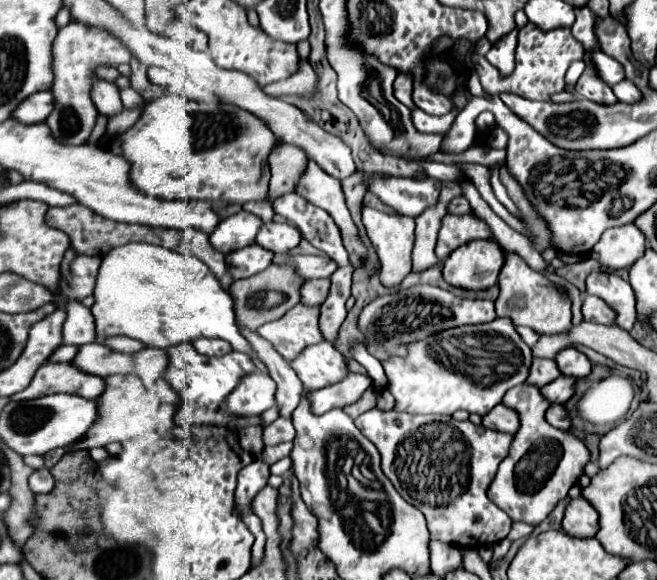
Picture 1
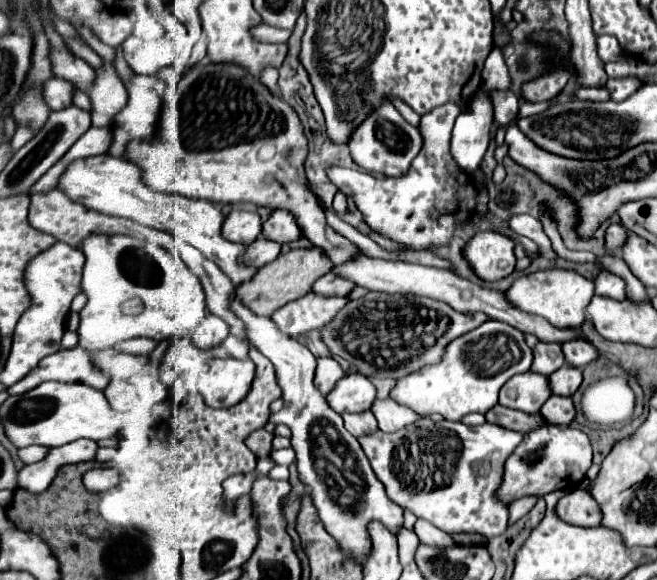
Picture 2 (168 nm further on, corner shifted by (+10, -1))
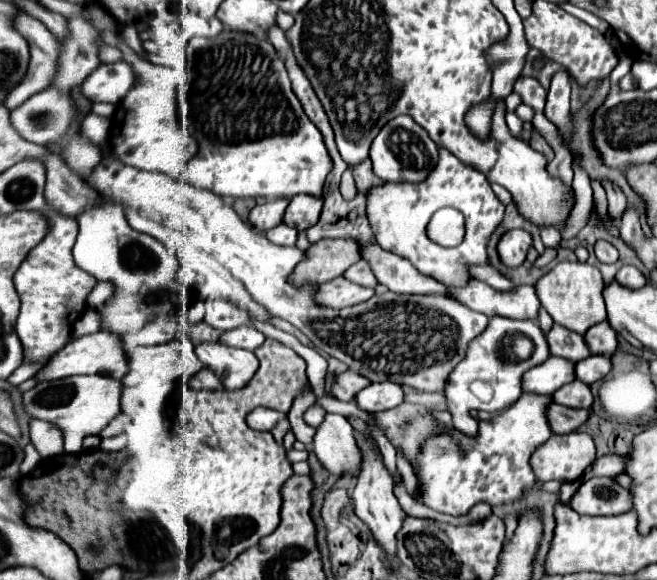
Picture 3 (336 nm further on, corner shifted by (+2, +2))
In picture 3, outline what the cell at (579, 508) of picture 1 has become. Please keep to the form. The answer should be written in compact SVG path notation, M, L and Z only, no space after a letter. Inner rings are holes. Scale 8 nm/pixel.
M609 477L585 481L569 503L581 515L621 515L629 511L629 491Z

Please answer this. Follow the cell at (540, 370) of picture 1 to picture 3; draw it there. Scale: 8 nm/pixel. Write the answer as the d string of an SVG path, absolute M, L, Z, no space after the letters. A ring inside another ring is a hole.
M553 325L553 329L547 333L547 343L549 343L551 355L563 357L573 363L589 357L589 349L585 347L583 335L569 331L561 325Z

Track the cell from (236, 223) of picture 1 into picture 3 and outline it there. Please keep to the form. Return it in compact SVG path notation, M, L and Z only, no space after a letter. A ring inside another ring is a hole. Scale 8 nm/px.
M277 199L277 201L267 201L265 205L255 205L249 211L249 225L259 231L269 231L281 223L281 215L287 207L289 199Z

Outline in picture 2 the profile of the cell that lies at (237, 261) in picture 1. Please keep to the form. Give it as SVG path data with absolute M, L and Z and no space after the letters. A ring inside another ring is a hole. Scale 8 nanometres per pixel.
M259 236L255 242L251 242L247 246L243 262L261 268L267 262L273 262L279 256L279 252L281 252L281 244L279 242L273 242L273 240L267 240L267 238Z

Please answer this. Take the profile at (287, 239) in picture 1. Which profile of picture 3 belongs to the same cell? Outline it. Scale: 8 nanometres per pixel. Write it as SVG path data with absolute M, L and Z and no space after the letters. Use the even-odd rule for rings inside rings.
M295 195L283 213L283 223L297 229L297 231L305 231L317 223L319 213L321 213L321 199L319 197Z

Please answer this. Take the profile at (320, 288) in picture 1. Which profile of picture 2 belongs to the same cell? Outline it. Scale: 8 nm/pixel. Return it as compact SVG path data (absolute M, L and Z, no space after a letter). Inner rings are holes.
M327 274L313 284L313 292L323 296L347 296L353 288L355 288L355 282L349 282L335 274Z

